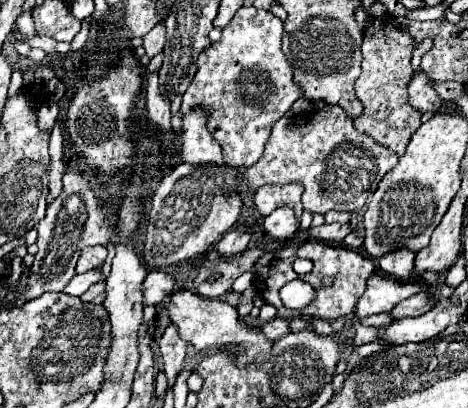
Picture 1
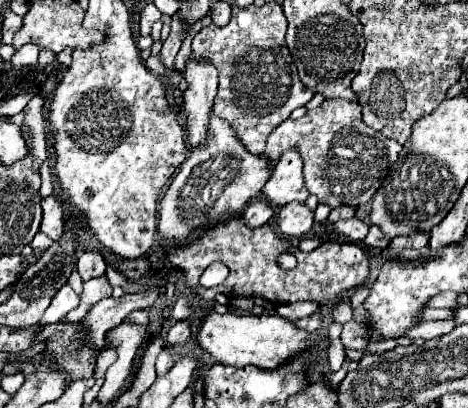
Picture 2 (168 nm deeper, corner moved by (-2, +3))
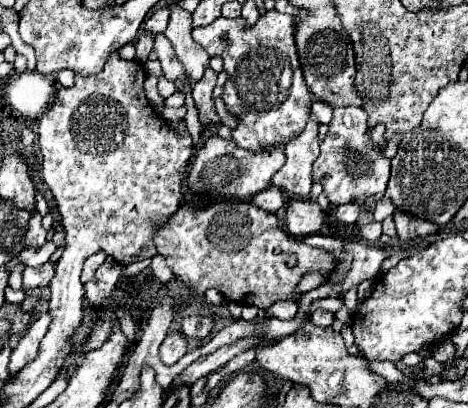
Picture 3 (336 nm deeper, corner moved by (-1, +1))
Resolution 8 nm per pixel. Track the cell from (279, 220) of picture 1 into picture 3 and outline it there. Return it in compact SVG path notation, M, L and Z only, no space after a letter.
M293 199L287 207L287 231L295 237L313 235L321 229L325 213L319 203L309 199Z

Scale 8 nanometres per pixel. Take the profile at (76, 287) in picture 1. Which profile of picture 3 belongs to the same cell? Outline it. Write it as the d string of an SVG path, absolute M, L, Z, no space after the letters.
M41 313L33 325L29 327L29 331L21 337L21 341L17 343L17 347L11 353L11 363L9 363L9 379L17 377L17 373L27 367L39 353L39 343L45 337L45 331L51 323L51 315L49 313Z

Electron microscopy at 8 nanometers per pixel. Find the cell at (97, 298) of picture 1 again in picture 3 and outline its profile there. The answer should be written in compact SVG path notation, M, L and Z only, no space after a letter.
M103 263L95 277L84 284L85 297L94 305L105 303L105 299L115 289L115 283L121 277L121 265L119 263Z

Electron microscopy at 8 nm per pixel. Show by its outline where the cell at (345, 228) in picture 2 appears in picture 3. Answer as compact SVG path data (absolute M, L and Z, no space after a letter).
M369 223L369 225L365 225L365 227L361 227L359 229L359 237L363 239L363 241L367 241L367 243L375 243L379 237L381 237L381 223Z

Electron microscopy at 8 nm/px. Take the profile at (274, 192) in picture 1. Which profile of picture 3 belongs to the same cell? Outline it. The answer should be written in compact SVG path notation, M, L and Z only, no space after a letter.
M309 117L305 129L285 145L287 161L273 175L273 185L291 197L309 197L311 167L319 155L319 119Z

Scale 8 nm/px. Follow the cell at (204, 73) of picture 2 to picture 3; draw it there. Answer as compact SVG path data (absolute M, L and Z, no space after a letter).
M177 1L169 3L169 13L171 13L171 19L169 19L169 25L163 35L171 41L179 61L185 65L187 75L191 79L199 81L205 73L205 67L209 65L209 55L191 37L191 31L193 31L191 13L185 11L183 7L179 7Z

